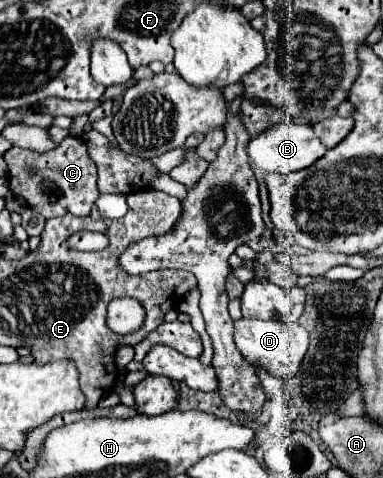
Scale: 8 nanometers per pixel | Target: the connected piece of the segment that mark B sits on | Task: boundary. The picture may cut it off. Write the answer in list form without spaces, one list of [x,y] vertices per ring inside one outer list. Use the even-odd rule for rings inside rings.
[[[281,123],[265,133],[257,135],[255,139],[249,141],[249,159],[255,167],[267,171],[267,173],[295,173],[301,169],[311,167],[319,157],[327,153],[325,145],[315,137],[313,129],[307,125],[291,125],[291,123]]]

